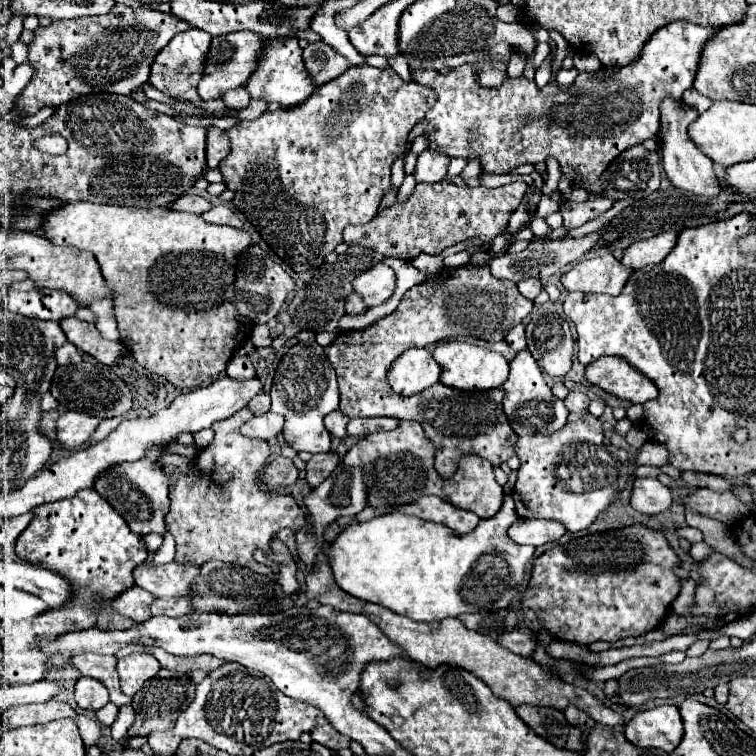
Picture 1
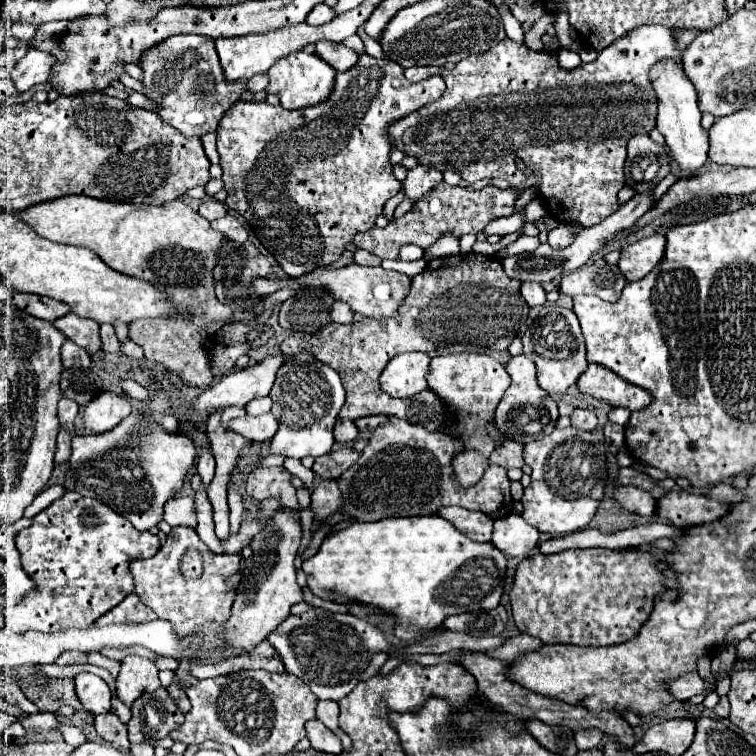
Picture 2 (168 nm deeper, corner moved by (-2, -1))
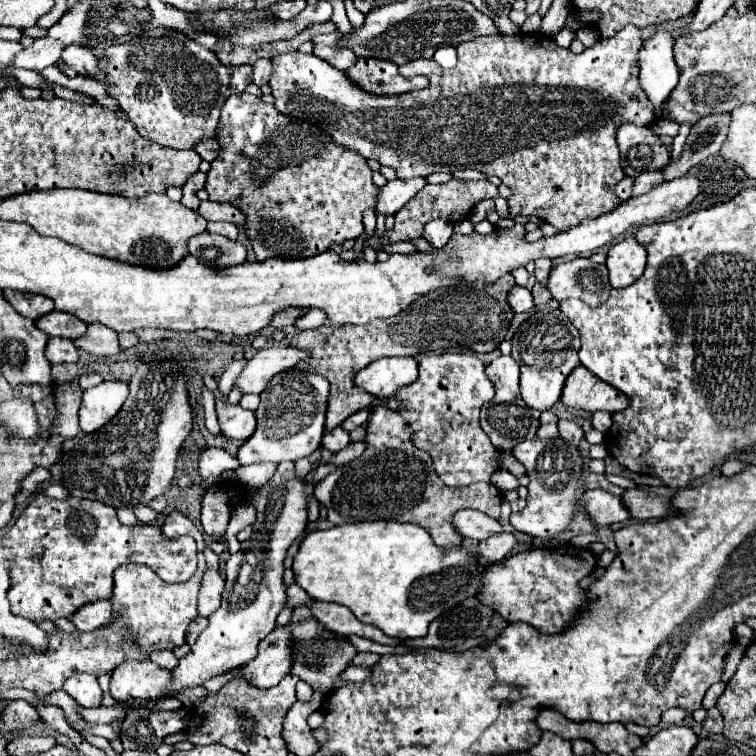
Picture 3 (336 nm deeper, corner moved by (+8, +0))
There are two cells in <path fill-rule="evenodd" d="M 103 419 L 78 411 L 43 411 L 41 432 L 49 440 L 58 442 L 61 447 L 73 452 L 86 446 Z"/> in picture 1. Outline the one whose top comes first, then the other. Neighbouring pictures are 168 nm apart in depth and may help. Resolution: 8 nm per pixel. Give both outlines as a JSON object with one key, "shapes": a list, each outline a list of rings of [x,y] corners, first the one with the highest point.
{"shapes":[[[[56,410],[43,411],[41,417],[41,432],[53,442],[57,442],[57,421],[61,413]]],[[[63,411],[57,421],[57,442],[69,452],[82,448],[102,421],[86,412]]]]}

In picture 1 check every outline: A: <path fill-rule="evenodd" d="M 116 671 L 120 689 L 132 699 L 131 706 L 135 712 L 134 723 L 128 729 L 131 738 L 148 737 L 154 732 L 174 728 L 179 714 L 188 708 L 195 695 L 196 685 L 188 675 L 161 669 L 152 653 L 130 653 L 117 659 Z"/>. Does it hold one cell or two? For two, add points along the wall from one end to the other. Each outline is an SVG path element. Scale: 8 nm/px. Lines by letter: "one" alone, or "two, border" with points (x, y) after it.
A: two, border (161, 669), (135, 693), (132, 699)

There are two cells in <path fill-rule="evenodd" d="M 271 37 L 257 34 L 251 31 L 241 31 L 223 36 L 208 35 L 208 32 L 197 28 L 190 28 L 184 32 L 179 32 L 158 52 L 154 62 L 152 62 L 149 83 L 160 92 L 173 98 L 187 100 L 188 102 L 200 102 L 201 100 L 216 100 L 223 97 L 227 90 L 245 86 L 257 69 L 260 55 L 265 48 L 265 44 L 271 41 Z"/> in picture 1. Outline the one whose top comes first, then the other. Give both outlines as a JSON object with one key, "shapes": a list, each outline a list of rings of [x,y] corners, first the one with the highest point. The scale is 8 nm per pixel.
{"shapes":[[[[190,28],[179,32],[158,52],[152,62],[149,83],[160,92],[173,98],[187,100],[188,102],[200,102],[198,84],[204,75],[205,61],[210,49],[212,35],[197,28]]],[[[241,31],[223,36],[212,37],[210,49],[205,61],[204,75],[198,84],[198,95],[203,101],[223,97],[227,90],[245,86],[257,69],[260,55],[271,37],[251,31]]]]}

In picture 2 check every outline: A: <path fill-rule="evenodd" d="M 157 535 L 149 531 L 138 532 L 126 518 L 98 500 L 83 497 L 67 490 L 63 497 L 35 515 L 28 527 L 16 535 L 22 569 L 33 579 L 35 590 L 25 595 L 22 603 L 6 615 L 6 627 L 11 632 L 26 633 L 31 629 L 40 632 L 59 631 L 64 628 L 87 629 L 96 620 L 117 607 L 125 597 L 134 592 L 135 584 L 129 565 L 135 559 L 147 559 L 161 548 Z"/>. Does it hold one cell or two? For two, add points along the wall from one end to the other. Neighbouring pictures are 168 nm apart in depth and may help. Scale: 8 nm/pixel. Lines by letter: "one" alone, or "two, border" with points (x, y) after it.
A: one

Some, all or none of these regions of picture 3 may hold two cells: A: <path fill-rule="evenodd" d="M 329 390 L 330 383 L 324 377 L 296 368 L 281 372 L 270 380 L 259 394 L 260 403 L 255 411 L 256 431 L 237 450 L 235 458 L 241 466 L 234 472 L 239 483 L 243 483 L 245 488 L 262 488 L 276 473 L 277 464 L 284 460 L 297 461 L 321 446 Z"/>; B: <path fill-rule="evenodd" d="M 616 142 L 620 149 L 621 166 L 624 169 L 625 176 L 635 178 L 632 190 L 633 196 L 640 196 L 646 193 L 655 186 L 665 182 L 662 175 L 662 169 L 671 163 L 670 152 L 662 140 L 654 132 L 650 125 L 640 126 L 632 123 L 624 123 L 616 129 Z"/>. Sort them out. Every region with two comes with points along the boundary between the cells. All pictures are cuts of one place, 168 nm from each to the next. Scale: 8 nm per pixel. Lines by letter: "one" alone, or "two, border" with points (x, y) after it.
A: two, border (276, 464), (264, 461), (241, 466)
B: two, border (661, 170), (643, 171), (635, 179)

